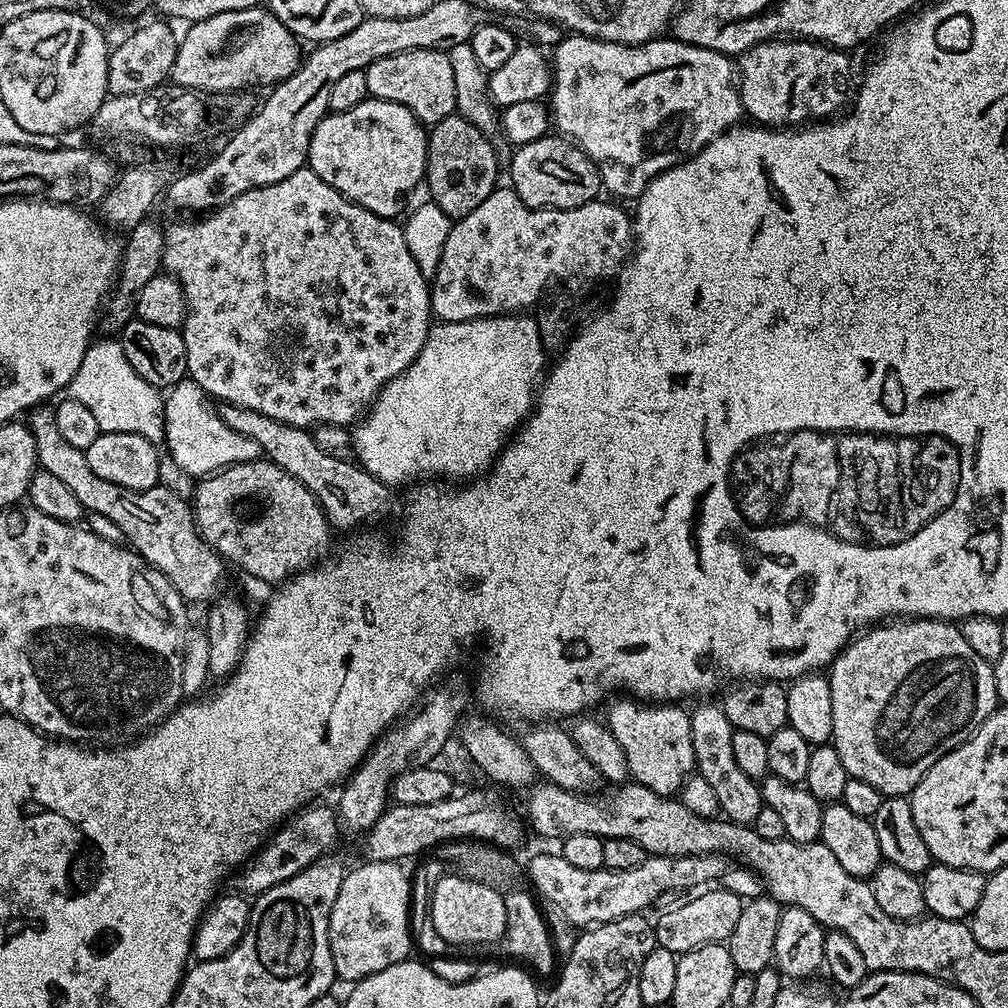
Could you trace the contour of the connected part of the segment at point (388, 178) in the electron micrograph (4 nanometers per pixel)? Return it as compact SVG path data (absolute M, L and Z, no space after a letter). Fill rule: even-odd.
M369 98L345 112L329 112L322 122L318 122L310 138L307 167L318 174L322 182L332 184L334 190L341 192L353 204L385 218L396 218L399 217L404 199L419 184L421 187L427 157L428 132L419 118L398 102Z

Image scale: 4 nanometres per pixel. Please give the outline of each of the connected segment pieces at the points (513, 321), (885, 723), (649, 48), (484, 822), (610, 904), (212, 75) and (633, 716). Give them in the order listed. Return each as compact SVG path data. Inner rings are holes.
M528 314L433 323L418 358L381 390L366 415L355 425L352 432L355 459L371 476L389 486L407 480L440 478L436 476L445 476L448 482L471 481L492 467L510 437L527 420L538 395L538 381L546 368L544 359L540 331Z
M892 618L887 622L877 623L849 640L847 646L832 661L827 677L830 686L830 702L834 706L834 730L830 743L833 748L838 750L838 755L842 757L849 777L853 780L870 782L870 786L874 786L874 790L878 790L883 797L908 796L915 788L916 783L924 777L926 770L930 770L930 766L934 766L934 762L938 762L938 758L942 758L947 752L963 744L975 732L977 726L998 707L992 664L978 658L978 654L974 654L973 648L966 643L966 638L962 638L959 627L947 620Z
M568 34L561 39L560 43L555 45L554 51L550 56L550 67L552 69L552 86L550 89L550 120L554 125L555 131L559 135L570 138L573 144L577 144L579 148L584 151L595 163L596 169L600 172L600 179L603 187L608 188L616 196L632 196L631 198L638 198L646 190L648 183L653 180L658 174L662 174L666 170L670 170L675 164L680 164L684 160L689 160L691 156L696 156L700 153L704 147L710 143L714 138L718 138L722 133L728 131L729 128L735 128L741 123L740 116L745 115L744 103L740 100L740 89L738 87L738 76L734 71L734 64L729 57L725 56L722 52L715 52L714 50L706 50L705 48L699 48L693 44L683 44L681 40L675 38L657 38L646 42L645 44L615 44L614 42L606 42L605 40L596 40L593 36L578 36L575 34Z
M464 792L447 796L444 800L430 802L422 806L410 806L409 804L396 804L385 810L374 822L374 826L369 828L364 840L364 852L369 861L373 860L394 860L403 861L403 856L416 856L419 852L435 849L437 845L448 841L483 841L485 844L491 844L497 849L512 848L524 836L526 824L523 819L511 816L500 804L495 804L484 792Z
M552 851L540 852L529 862L528 876L532 879L531 887L541 897L544 895L560 911L557 913L563 919L577 930L587 930L623 916L643 913L648 910L644 908L651 909L656 900L667 892L687 893L688 888L700 890L715 885L729 867L729 857L715 852L693 856L648 856L642 866L634 866L630 870L610 870L605 867L578 870L578 866L570 866L566 858Z
M257 6L247 8L246 10L230 10L226 14L214 14L205 20L197 20L187 25L188 33L179 37L180 45L176 51L174 58L174 66L170 77L171 83L180 84L183 88L194 88L197 92L206 92L215 94L217 92L230 92L233 90L242 90L246 84L268 84L267 86L275 86L282 83L286 78L290 78L290 74L297 72L302 63L302 52L300 56L301 41L292 33L289 28L284 26L282 22L278 22L278 18L274 13L268 11L267 7Z
M616 698L608 706L606 723L614 738L618 738L618 746L622 746L626 753L629 777L635 783L654 790L654 794L675 797L689 776L697 771L689 713L683 712L681 705L676 702L641 702L635 698Z

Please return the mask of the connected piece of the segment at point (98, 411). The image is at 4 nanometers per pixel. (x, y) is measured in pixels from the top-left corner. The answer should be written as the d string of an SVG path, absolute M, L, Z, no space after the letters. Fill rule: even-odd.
M119 339L100 340L89 344L84 352L82 366L68 383L66 392L71 399L82 402L82 406L94 414L101 432L125 432L144 436L151 444L164 444L164 396L161 389L142 378L126 362L126 350L122 350Z

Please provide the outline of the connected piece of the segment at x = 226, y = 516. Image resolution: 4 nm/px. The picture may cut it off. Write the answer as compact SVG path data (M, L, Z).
M267 458L235 464L203 477L195 485L190 507L201 538L220 555L221 561L229 565L232 563L234 567L249 572L254 579L265 580L271 586L279 585L289 576L313 567L321 559L320 551L328 544L330 525L316 496L310 494L310 490L306 490L298 478L286 474L286 470Z

